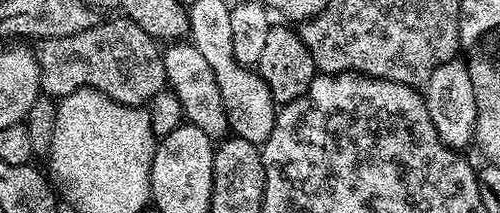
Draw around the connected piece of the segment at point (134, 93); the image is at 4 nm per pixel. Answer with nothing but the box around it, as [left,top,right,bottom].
[35,17,166,107]

